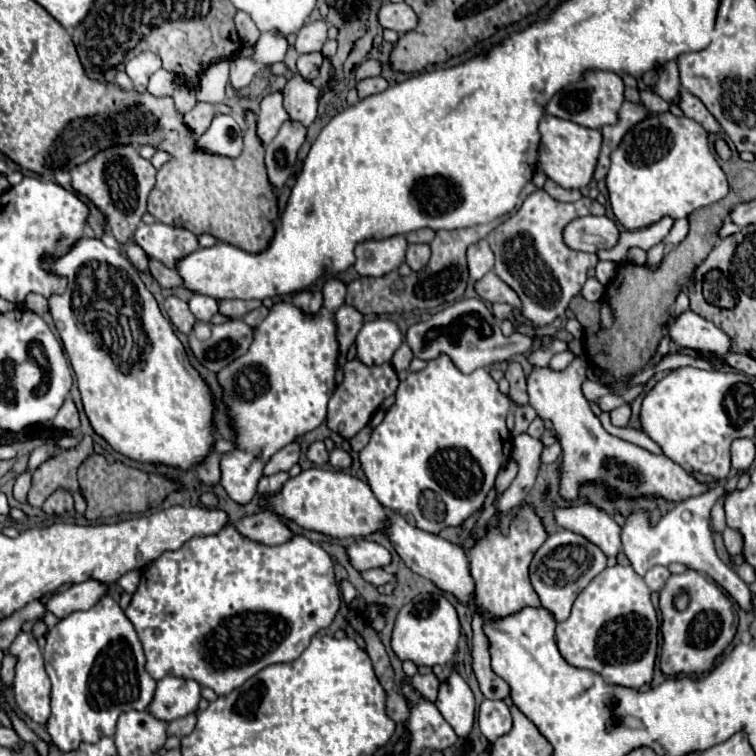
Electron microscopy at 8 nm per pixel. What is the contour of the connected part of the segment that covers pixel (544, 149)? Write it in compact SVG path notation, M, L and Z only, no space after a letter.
M544 115L540 121L540 151L538 151L538 169L558 185L566 189L582 189L592 181L592 173L598 161L602 133L596 129L582 127L578 123Z

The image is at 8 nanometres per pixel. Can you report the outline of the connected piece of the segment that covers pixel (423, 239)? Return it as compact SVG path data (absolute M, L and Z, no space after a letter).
M418 229L418 231L412 231L406 235L408 243L430 243L432 237L434 237L432 229Z

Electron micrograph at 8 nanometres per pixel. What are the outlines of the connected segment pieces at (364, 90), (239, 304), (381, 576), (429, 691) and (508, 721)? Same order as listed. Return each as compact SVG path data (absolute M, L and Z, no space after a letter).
M370 77L370 79L360 81L356 89L358 89L358 97L360 97L360 99L366 99L368 95L380 93L380 91L384 91L386 87L388 87L386 79L382 79L382 77Z
M222 299L220 301L220 313L228 315L232 319L242 319L250 309L260 307L260 301L240 301L240 299Z
M368 569L368 571L362 571L360 575L362 575L364 581L368 581L368 583L372 583L376 587L380 587L380 585L384 585L388 581L394 581L394 575L386 573L384 569Z
M416 673L414 675L414 689L428 701L436 701L436 695L438 695L438 687L440 687L440 679L434 675L434 673L428 673L428 675L420 675Z
M484 699L478 709L478 725L482 735L494 743L498 737L506 735L512 729L512 715L504 701Z

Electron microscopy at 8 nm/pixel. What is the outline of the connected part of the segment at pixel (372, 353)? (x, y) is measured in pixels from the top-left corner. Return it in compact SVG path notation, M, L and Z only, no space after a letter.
M390 319L368 321L356 337L356 355L364 365L390 363L394 351L402 343L400 327Z

